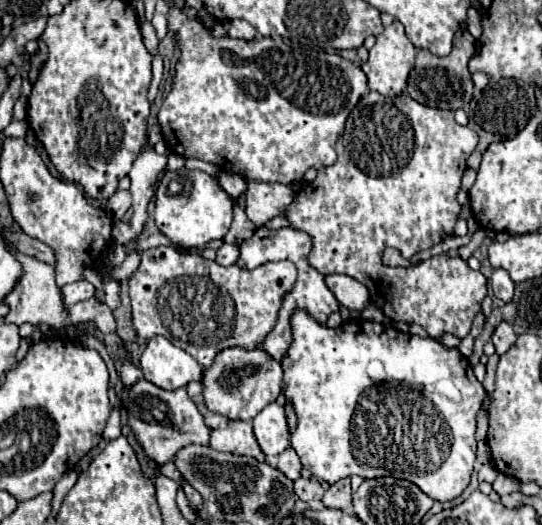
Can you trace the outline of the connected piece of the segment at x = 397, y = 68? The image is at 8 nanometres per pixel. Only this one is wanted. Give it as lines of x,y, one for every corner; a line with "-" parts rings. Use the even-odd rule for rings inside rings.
395,19
369,51
369,89
381,95
399,95
405,85
409,71
415,63
415,47
407,39
403,25

